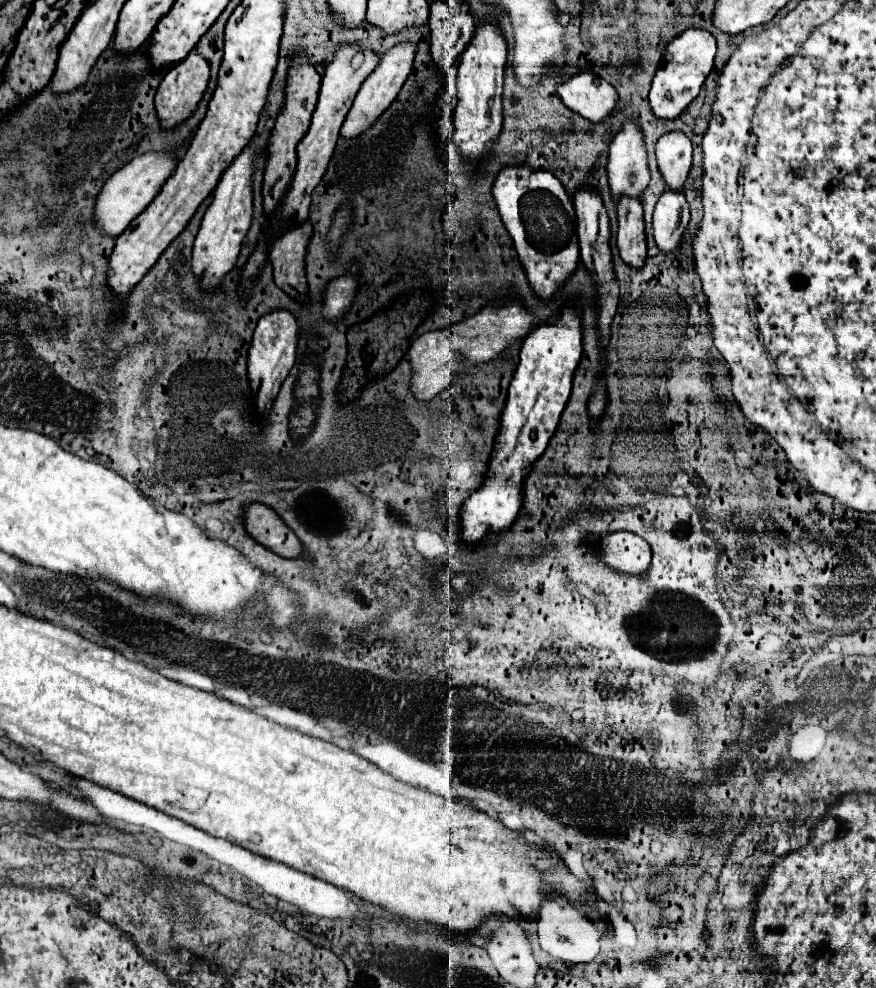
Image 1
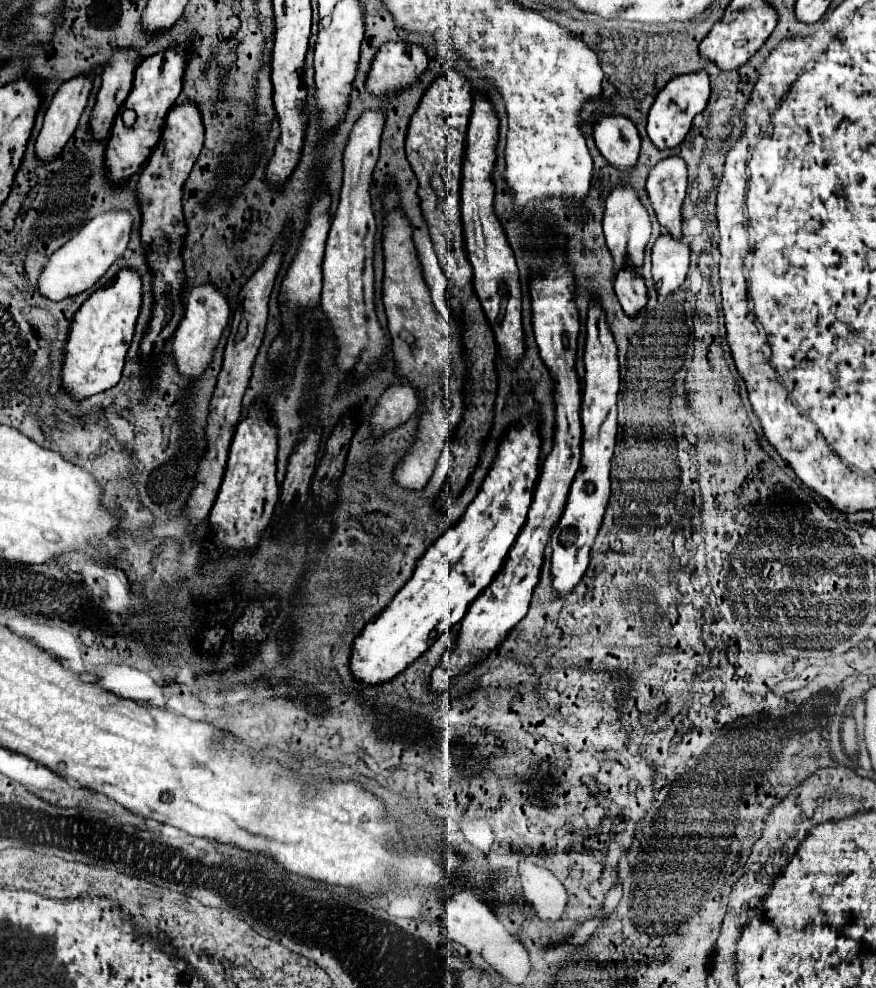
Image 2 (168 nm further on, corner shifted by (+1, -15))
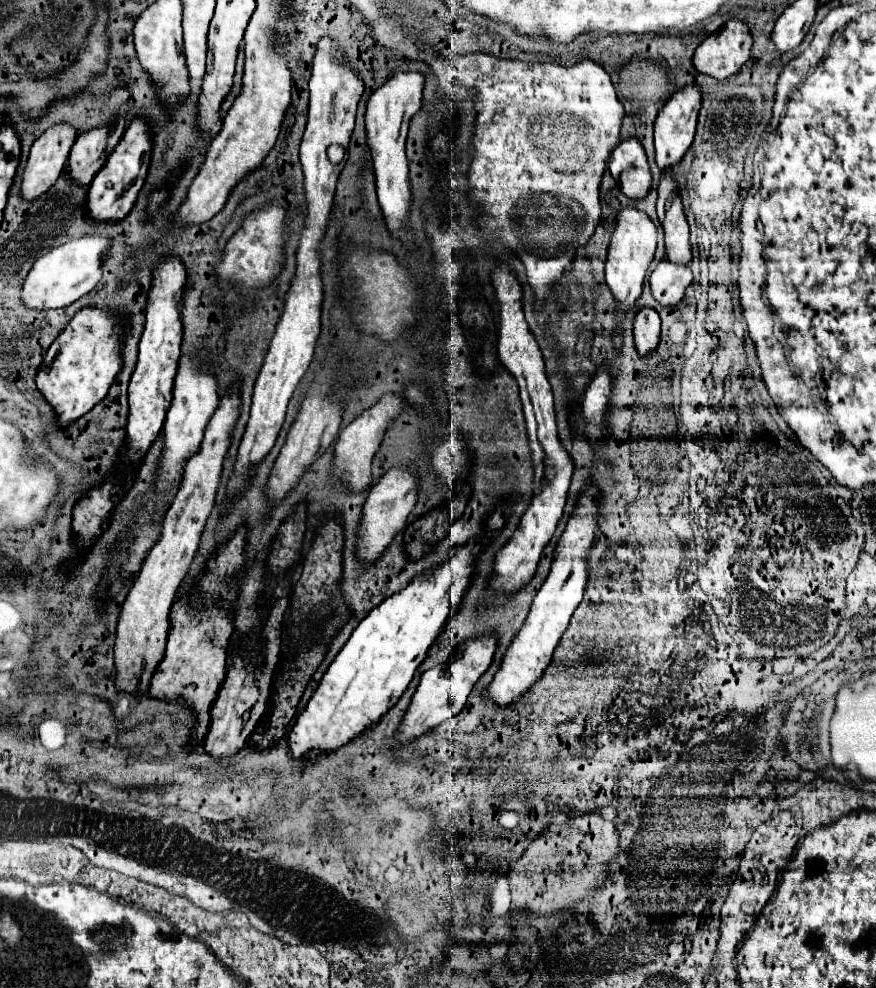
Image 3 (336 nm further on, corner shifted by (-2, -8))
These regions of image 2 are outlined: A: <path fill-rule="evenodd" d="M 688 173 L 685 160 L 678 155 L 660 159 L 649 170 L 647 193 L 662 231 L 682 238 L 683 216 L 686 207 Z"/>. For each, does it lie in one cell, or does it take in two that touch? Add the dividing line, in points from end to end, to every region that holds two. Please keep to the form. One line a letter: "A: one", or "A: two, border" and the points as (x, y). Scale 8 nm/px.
A: one

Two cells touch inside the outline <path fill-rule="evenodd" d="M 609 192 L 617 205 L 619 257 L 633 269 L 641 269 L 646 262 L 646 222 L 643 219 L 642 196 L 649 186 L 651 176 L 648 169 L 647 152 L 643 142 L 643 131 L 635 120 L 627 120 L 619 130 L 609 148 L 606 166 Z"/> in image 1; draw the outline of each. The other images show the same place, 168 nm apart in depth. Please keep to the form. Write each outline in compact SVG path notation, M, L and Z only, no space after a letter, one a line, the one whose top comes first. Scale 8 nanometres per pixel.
M627 120L619 130L609 148L606 166L609 192L612 194L613 203L623 198L635 198L642 201L644 190L649 186L651 176L648 169L647 152L643 142L643 131L635 120Z
M623 198L617 205L618 254L633 269L641 269L647 257L646 222L643 219L642 203L635 198Z

